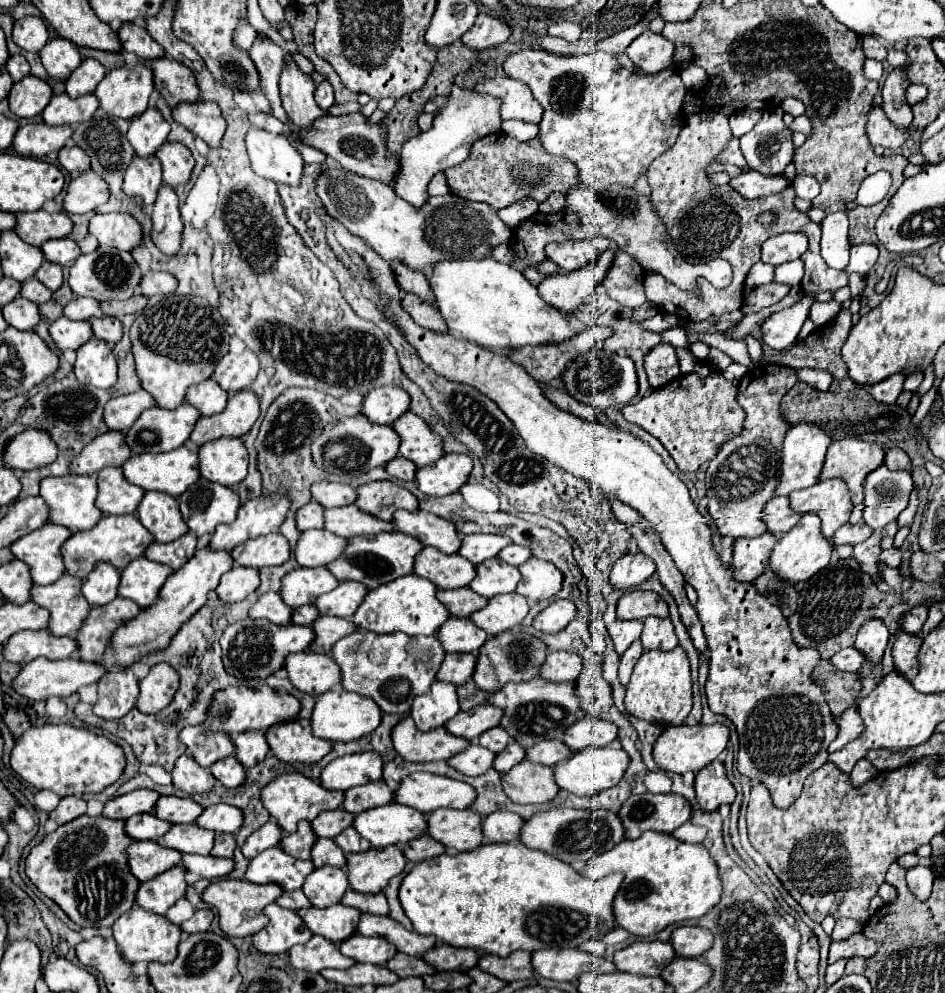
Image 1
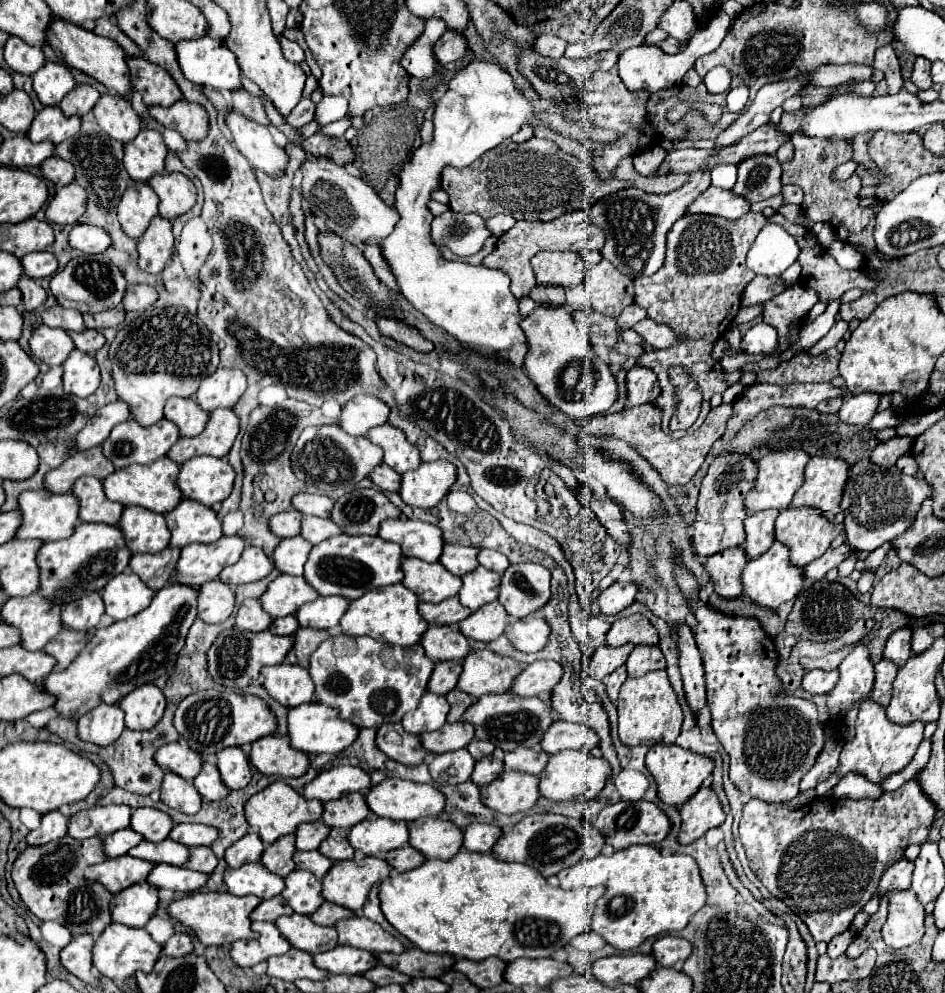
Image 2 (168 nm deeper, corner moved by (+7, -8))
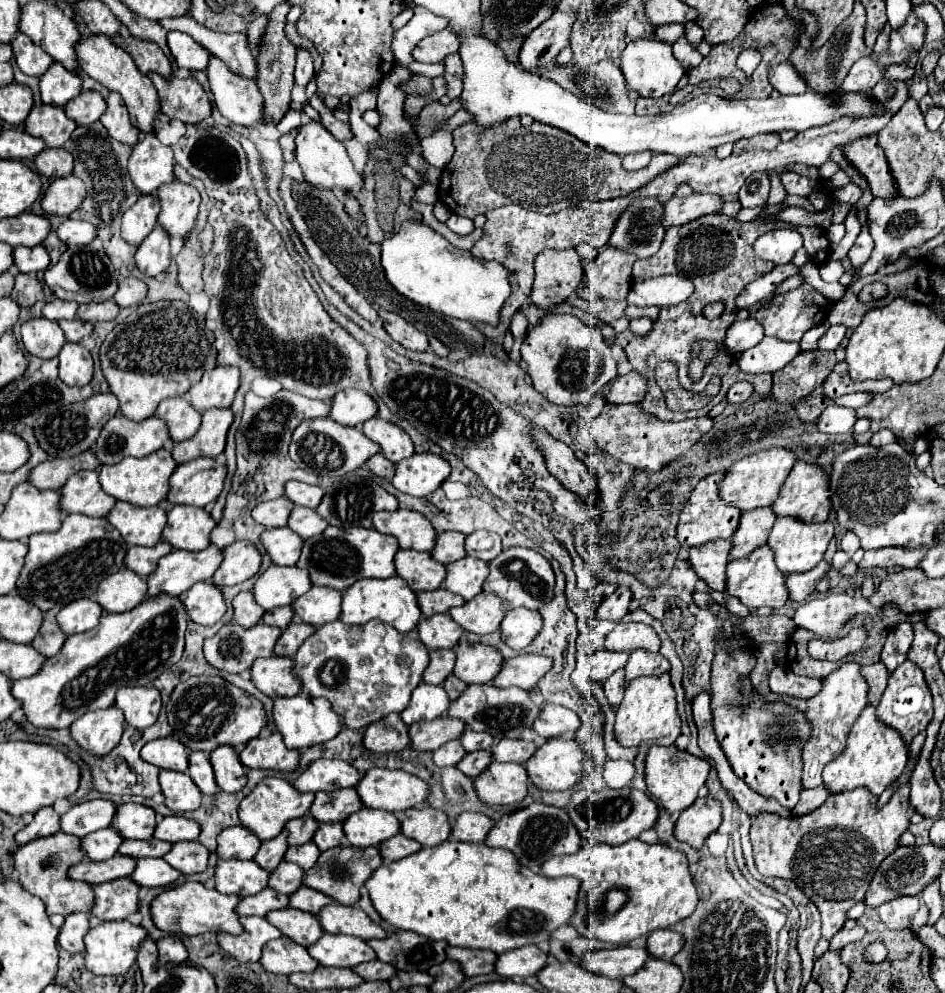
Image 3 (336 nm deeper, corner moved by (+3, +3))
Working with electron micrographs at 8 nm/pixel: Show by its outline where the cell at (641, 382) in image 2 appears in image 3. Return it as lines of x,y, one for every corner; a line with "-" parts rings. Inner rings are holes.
630,371
628,375
616,377
610,383
604,399
606,403
612,403
612,405
624,405
624,403
640,403
644,395
646,395
646,379

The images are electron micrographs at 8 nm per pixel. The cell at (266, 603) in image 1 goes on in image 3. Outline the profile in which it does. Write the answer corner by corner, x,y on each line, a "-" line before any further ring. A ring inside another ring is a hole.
238,593
232,599
232,607
234,607
234,621
246,629
260,623
260,619
264,615
264,609
260,605
256,605
252,593

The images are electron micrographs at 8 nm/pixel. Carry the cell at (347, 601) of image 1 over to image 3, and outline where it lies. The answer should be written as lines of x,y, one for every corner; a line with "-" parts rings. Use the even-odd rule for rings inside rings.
312,587
296,603
292,603
294,615
312,627
336,621
340,615
342,593
332,587

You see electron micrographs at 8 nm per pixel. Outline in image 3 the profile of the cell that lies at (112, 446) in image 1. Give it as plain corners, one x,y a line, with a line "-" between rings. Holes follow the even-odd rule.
84,451
84,453
70,457
70,459
48,459
30,471
28,481
34,487
58,491
70,475
74,475
82,469
96,469
98,465
100,463
92,451

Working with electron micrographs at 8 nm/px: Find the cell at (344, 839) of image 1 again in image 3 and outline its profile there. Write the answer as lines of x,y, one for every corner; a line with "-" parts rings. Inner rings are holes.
322,823
318,827
318,831
314,833
312,841
316,843
316,847
320,851
326,851
326,849
332,849
332,847
338,847
342,843
342,837
344,837
344,831
342,831
342,823

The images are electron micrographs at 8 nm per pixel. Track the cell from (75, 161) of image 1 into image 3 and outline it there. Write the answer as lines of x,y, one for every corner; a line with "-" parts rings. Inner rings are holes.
44,149
36,155
34,165
38,173
50,179
68,177
72,173
72,155
66,149

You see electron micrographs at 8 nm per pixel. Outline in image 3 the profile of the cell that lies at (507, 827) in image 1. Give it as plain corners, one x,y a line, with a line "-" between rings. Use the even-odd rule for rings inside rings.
460,813
454,827
452,827
452,837
458,841
468,841
468,843
480,843
492,829
492,821
486,815
480,813

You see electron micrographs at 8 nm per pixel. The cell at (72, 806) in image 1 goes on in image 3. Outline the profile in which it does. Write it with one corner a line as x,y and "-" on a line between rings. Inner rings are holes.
42,807
30,825
26,825
22,831
14,835
18,845
26,845
38,837
48,837
60,831
60,815
52,807

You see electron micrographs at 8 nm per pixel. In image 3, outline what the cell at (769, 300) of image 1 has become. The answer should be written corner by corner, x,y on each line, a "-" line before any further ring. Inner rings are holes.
802,285
794,291
788,291
788,293
780,293
780,295
774,295
770,301
766,301
758,311
756,311
756,321
764,327
764,333
766,335
772,335
772,337
778,337
782,341
800,341
802,335
816,327
826,315
828,315
828,309
832,307
832,301
826,299
820,291
816,291
814,287
810,285

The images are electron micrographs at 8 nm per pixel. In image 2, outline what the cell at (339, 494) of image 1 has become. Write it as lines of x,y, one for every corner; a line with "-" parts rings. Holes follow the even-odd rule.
296,494
292,498
292,506
302,514
312,514
320,518
330,518
334,500
322,494

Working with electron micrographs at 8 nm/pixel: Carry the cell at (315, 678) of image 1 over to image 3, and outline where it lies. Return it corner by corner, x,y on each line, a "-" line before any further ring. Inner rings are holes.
266,657
256,659
250,667
250,681
268,697
292,697
300,693
302,685
292,675
292,659
288,657

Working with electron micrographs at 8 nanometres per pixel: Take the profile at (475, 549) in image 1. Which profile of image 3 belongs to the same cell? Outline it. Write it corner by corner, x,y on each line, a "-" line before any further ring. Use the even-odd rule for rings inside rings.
446,531
446,533
438,533
436,537
436,545
432,549
432,559
440,561
440,563
452,563
456,559
466,557
464,551
464,539
466,535
456,533
456,531
-
434,555
448,555
448,557
434,557

